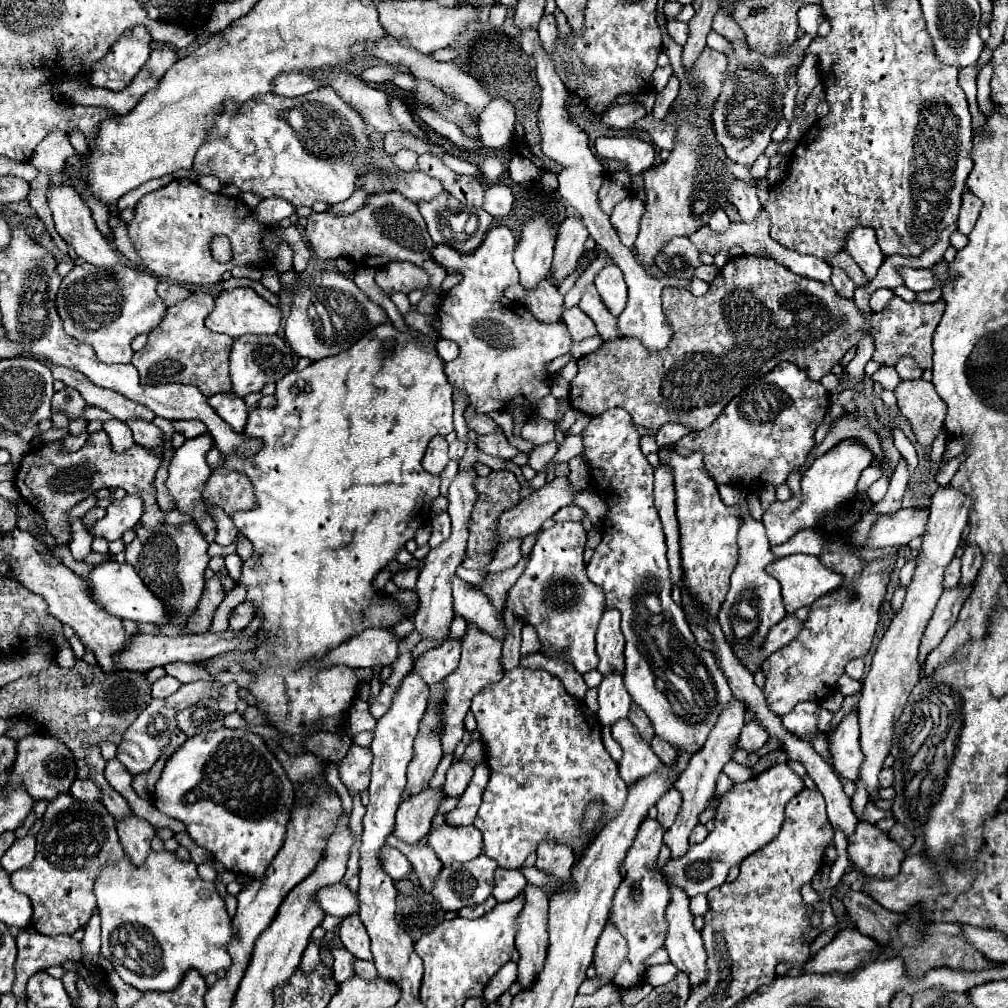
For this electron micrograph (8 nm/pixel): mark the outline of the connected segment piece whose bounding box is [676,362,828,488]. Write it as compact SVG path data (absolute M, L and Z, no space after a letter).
M778 364L768 376L762 376L754 384L750 384L740 396L736 396L724 412L704 430L688 432L688 436L676 442L676 450L682 454L690 454L700 450L704 454L704 466L716 484L742 484L758 488L760 484L782 484L786 482L788 472L800 468L806 462L806 456L814 448L814 432L820 426L824 414L828 412L828 392L820 382L808 378L802 368L796 364Z

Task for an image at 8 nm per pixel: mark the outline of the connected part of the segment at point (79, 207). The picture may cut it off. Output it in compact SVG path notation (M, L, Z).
M68 184L50 186L48 192L46 192L46 202L48 202L48 208L52 210L56 232L76 250L76 254L80 258L84 258L86 262L96 264L96 266L114 266L114 264L120 262L120 258L112 250L110 242L106 242L106 238L102 236L102 232L96 228L92 212L88 210L88 206L84 204L84 200L80 198L80 194L72 186L68 186Z

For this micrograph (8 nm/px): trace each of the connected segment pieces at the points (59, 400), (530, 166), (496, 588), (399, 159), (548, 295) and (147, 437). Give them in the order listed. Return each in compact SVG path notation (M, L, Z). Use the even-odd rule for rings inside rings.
M64 388L62 392L56 392L52 398L52 412L62 410L70 418L82 418L82 412L86 406L88 404L74 388Z
M514 156L508 164L508 172L510 172L510 178L514 182L522 184L522 182L530 182L530 180L538 178L542 170L532 160L528 160L524 156Z
M524 556L516 566L508 568L506 572L498 572L498 574L486 574L484 584L480 584L480 590L488 596L488 600L492 600L492 606L496 608L496 612L502 614L504 610L504 602L508 596L508 590L516 584L516 580L522 576L524 568L528 564L528 556Z
M400 150L400 152L394 154L394 164L396 164L398 168L410 172L410 170L416 168L416 158L418 158L416 152L412 152L412 150Z
M544 278L536 288L526 290L524 304L540 322L562 320L562 294L548 278Z
M126 420L126 424L130 426L136 444L154 448L156 452L168 456L168 442L162 438L162 432L160 432L152 422L144 422L144 420Z

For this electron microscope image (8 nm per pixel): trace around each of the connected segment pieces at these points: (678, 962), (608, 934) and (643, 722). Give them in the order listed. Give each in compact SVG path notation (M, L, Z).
M668 880L668 888L670 888L670 904L666 908L666 922L668 922L668 932L666 932L666 950L670 956L670 962L680 970L686 972L692 986L698 986L706 980L706 950L702 946L702 936L700 932L694 928L692 920L692 912L690 912L690 898L686 892L680 892L680 888L674 888L676 884L672 884L672 880Z
M608 922L604 926L604 932L600 934L600 940L594 952L594 966L598 976L602 976L604 980L612 978L616 974L616 968L626 958L626 952L628 952L628 946L624 936L620 936L620 930L612 922Z
M632 704L632 708L630 708L630 716L628 716L628 718L630 718L630 722L638 728L642 740L644 740L644 742L650 742L652 736L654 736L654 730L652 730L652 724L650 724L648 716L642 712L642 708L636 706L636 704Z

